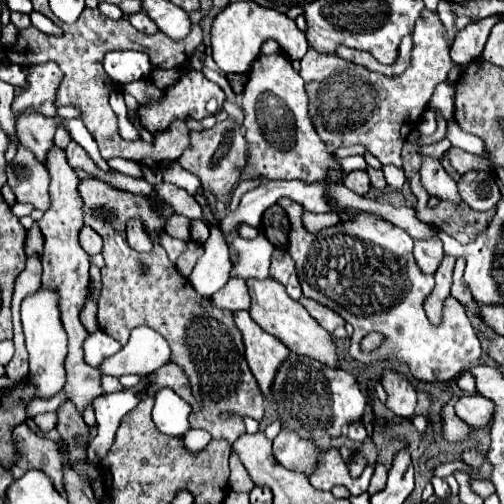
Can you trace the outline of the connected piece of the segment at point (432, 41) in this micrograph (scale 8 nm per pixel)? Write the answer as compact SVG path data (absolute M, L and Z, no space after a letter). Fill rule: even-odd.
M428 8L422 10L412 32L412 42L414 48L410 66L400 76L376 74L336 54L308 48L300 60L300 76L306 82L310 118L322 142L326 142L330 148L360 144L382 164L402 168L400 152L408 134L416 128L420 116L428 108L434 88L444 82L448 72L454 68L454 62L448 56L450 44L446 28L436 12Z

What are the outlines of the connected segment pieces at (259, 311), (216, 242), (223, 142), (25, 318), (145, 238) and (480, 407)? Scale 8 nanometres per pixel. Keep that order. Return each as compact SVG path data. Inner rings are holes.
M272 276L266 278L266 280L256 280L256 278L250 278L246 280L246 286L248 286L248 292L250 292L250 298L252 298L252 304L250 304L250 318L262 328L266 330L268 334L276 336L278 340L282 340L288 350L296 352L296 354L304 354L304 356L310 356L310 358L316 358L328 366L338 366L336 362L336 352L334 352L334 344L332 344L332 336L328 332L322 330L322 326L306 312L306 308L292 300L284 286L280 282L276 282Z
M210 224L212 240L206 240L204 256L198 260L198 266L190 274L192 288L204 296L210 298L214 292L218 292L230 276L230 258L228 258L228 246L222 240L222 232L218 226Z
M224 120L218 122L214 128L210 130L192 130L190 132L190 146L184 150L184 154L180 156L178 164L196 174L202 182L202 188L214 196L228 196L234 186L240 182L240 176L246 166L246 138L240 130L240 126L236 126L234 120Z
M40 288L38 294L28 296L22 302L20 308L22 314L22 330L26 336L26 350L30 354L30 382L36 388L36 398L46 400L58 394L66 384L66 370L64 370L64 358L66 358L66 334L60 326L60 316L56 308L56 294L52 290Z
M138 218L128 222L128 244L138 252L150 252L153 248L152 236L149 231L144 230Z
M462 394L456 402L456 414L472 428L484 428L494 422L494 402L484 396Z

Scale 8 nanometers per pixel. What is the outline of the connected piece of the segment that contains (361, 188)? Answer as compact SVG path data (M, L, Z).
M352 172L344 178L342 182L344 186L348 186L350 190L354 190L356 194L364 194L368 192L368 186L370 186L370 180L368 180L368 174L366 172Z

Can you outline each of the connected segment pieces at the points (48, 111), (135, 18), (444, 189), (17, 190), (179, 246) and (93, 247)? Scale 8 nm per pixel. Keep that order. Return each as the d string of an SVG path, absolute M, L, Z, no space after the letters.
M46 62L40 66L28 68L28 82L30 86L20 92L20 96L12 102L12 114L18 118L24 110L34 110L42 116L56 114L54 94L56 86L60 86L60 68L54 62Z
M144 12L130 14L130 16L128 16L128 22L130 22L136 30L140 30L140 32L144 32L144 34L154 34L154 32L158 30L158 26L156 26Z
M424 156L422 168L420 168L420 182L422 182L422 188L424 188L430 196L434 196L434 198L438 198L438 200L446 200L446 202L450 202L454 208L460 206L462 198L460 198L460 194L458 194L456 182L444 172L440 160Z
M18 146L14 160L6 164L6 176L8 176L8 186L16 194L18 202L30 202L34 208L42 212L48 210L50 174L46 172L44 166L40 166L40 162L34 158L30 150Z
M160 234L160 244L162 244L162 248L168 252L168 258L170 258L172 262L176 262L176 260L186 252L186 244L188 244L188 242L170 238L170 236L166 236L166 234Z
M82 226L82 230L78 232L78 242L80 248L90 256L102 252L102 238L90 226Z

